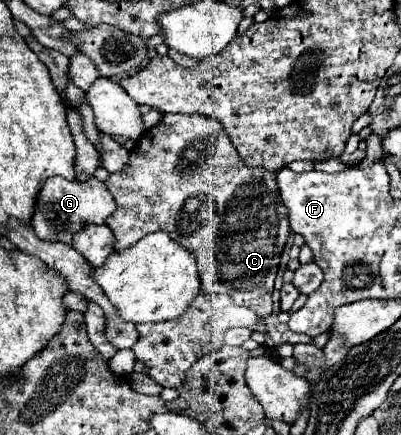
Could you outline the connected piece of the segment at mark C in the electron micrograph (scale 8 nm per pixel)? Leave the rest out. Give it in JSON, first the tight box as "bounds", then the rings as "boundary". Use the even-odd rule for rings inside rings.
{"bounds":[105,113,289,321],"boundary":[[[181,113],[163,115],[163,119],[137,141],[129,155],[127,167],[119,173],[111,173],[105,185],[117,203],[117,209],[105,221],[115,235],[117,253],[129,249],[149,233],[167,231],[173,241],[187,247],[187,251],[195,255],[203,293],[227,295],[237,305],[253,309],[261,321],[271,315],[273,281],[283,245],[289,237],[287,209],[279,203],[275,173],[261,167],[245,167],[217,119]]]}

